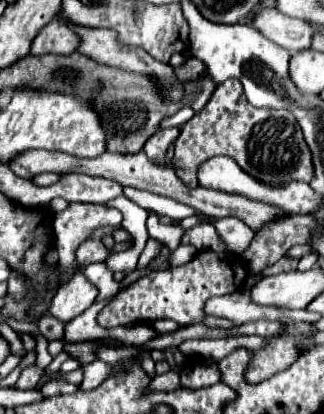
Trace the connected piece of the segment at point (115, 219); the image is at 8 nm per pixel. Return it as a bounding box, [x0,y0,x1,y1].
[52,203,122,269]

